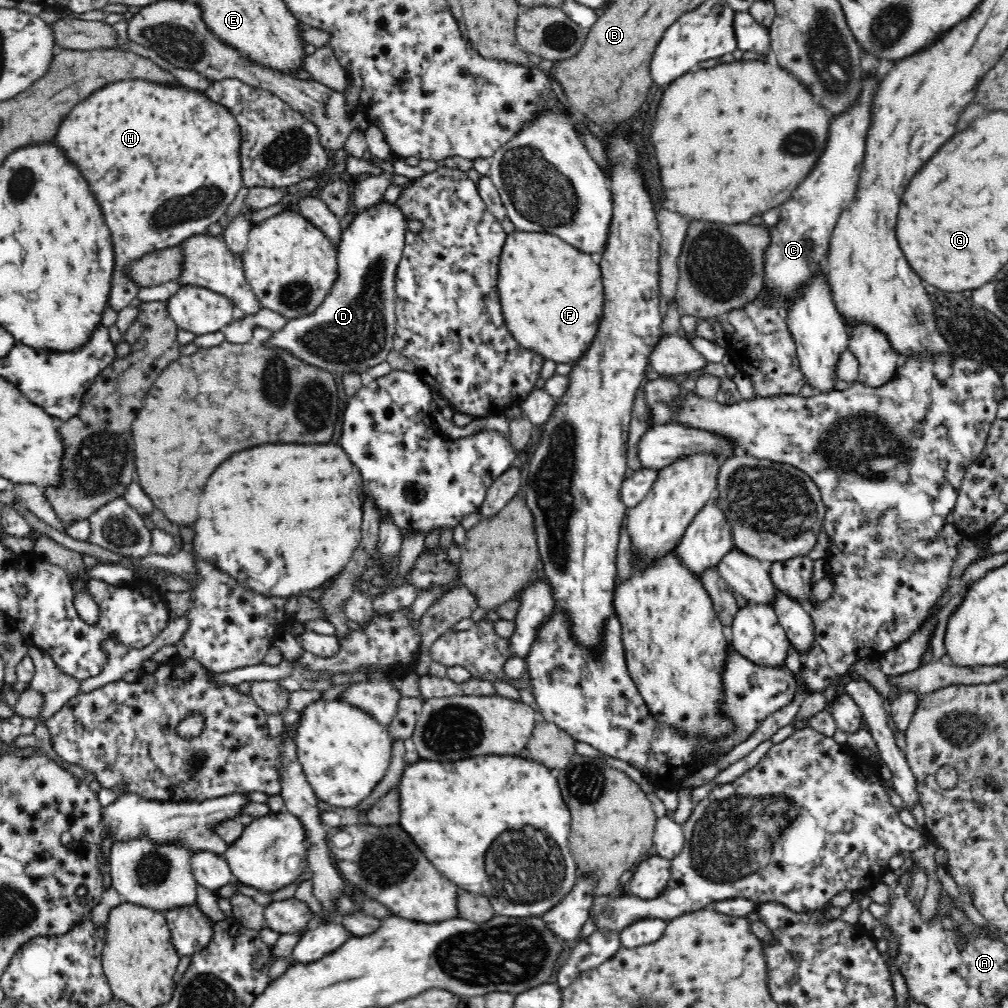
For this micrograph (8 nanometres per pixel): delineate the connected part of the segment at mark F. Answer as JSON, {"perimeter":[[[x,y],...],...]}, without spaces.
{"perimeter":[[[517,229],[508,233],[499,260],[497,289],[505,324],[516,342],[556,363],[578,361],[600,326],[604,300],[600,274],[597,259],[594,264],[590,254],[568,246],[554,234]]]}

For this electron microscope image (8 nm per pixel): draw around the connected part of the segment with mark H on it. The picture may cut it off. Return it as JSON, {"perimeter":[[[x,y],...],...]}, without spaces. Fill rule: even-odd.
{"perimeter":[[[120,80],[120,82],[112,82],[112,84],[108,82],[108,86],[102,86],[98,90],[94,90],[84,102],[80,102],[80,106],[72,108],[72,112],[62,122],[62,126],[60,126],[58,134],[56,134],[56,144],[66,152],[66,156],[80,168],[80,172],[88,180],[90,190],[94,192],[96,200],[100,202],[104,218],[106,218],[106,224],[108,224],[108,228],[112,232],[116,264],[108,296],[108,305],[116,312],[129,306],[129,302],[134,300],[136,294],[138,294],[138,285],[134,285],[134,281],[122,273],[122,268],[128,262],[132,262],[132,260],[136,260],[136,258],[140,258],[140,256],[144,256],[148,252],[156,252],[177,246],[182,240],[186,240],[192,234],[207,232],[212,222],[222,221],[228,206],[234,202],[234,197],[243,186],[240,150],[241,128],[238,121],[224,105],[210,100],[205,92],[200,92],[199,90],[194,92],[194,89],[182,86],[180,83],[160,86],[160,84],[154,84],[154,82],[148,82],[148,80]]]}

